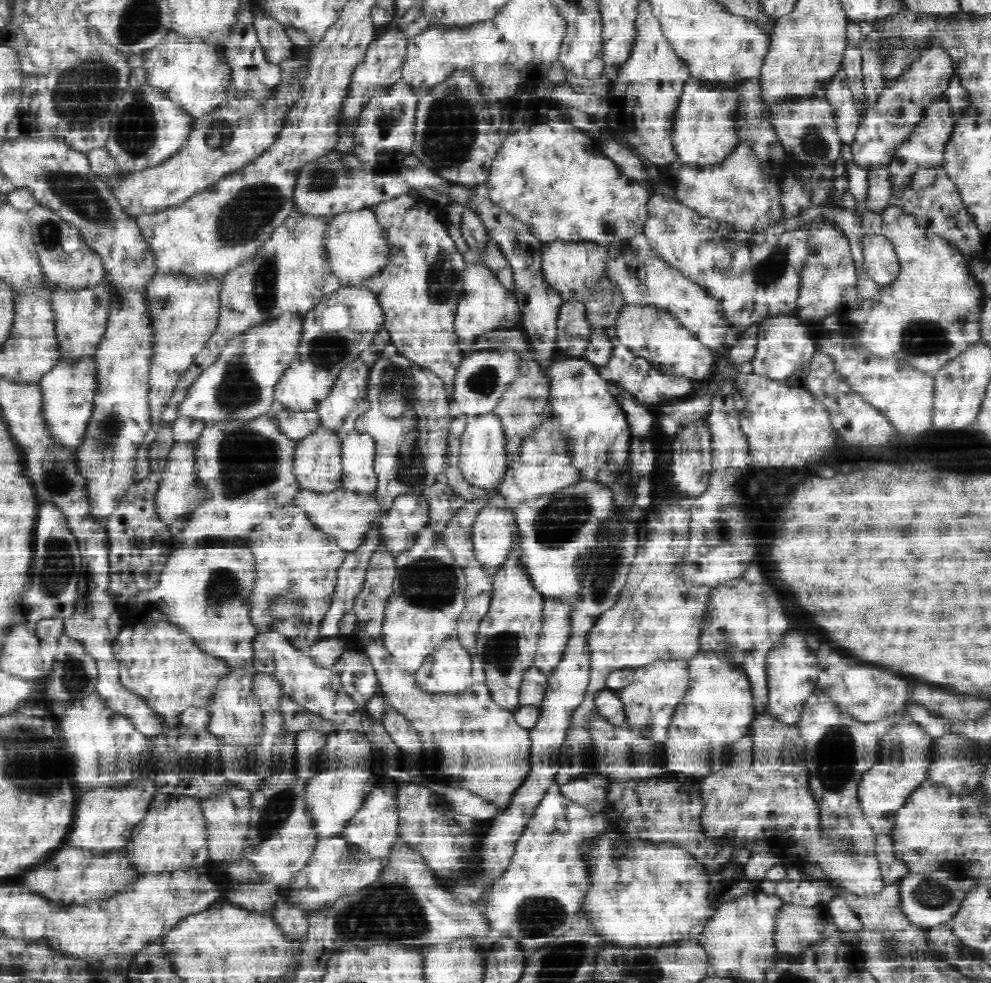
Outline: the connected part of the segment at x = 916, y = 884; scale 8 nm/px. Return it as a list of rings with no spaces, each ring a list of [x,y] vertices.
[[[934,870],[930,874],[908,873],[897,883],[900,896],[898,908],[902,914],[921,929],[947,923],[962,904],[964,896],[972,888],[972,878],[968,882],[958,880],[958,874],[951,874],[944,870]]]

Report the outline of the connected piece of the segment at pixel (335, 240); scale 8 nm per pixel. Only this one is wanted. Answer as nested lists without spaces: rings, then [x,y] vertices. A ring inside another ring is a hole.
[[[372,208],[333,215],[325,228],[323,245],[332,274],[341,286],[360,287],[365,278],[375,274],[386,263],[389,248]]]

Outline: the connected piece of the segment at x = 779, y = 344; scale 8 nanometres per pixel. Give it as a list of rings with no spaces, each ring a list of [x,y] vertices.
[[[776,315],[762,320],[758,326],[758,344],[751,362],[750,371],[756,375],[780,380],[789,388],[806,389],[812,358],[817,354],[817,341],[810,336],[810,330],[800,324],[794,315]]]

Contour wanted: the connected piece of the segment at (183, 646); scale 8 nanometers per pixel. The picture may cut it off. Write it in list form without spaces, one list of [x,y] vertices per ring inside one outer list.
[[[136,621],[134,626],[128,626],[127,622],[113,640],[114,656],[120,662],[122,684],[144,696],[148,705],[166,718],[168,728],[180,722],[179,716],[188,704],[206,708],[216,680],[228,670],[224,659],[208,656],[194,644],[195,640],[185,630],[168,622]]]

